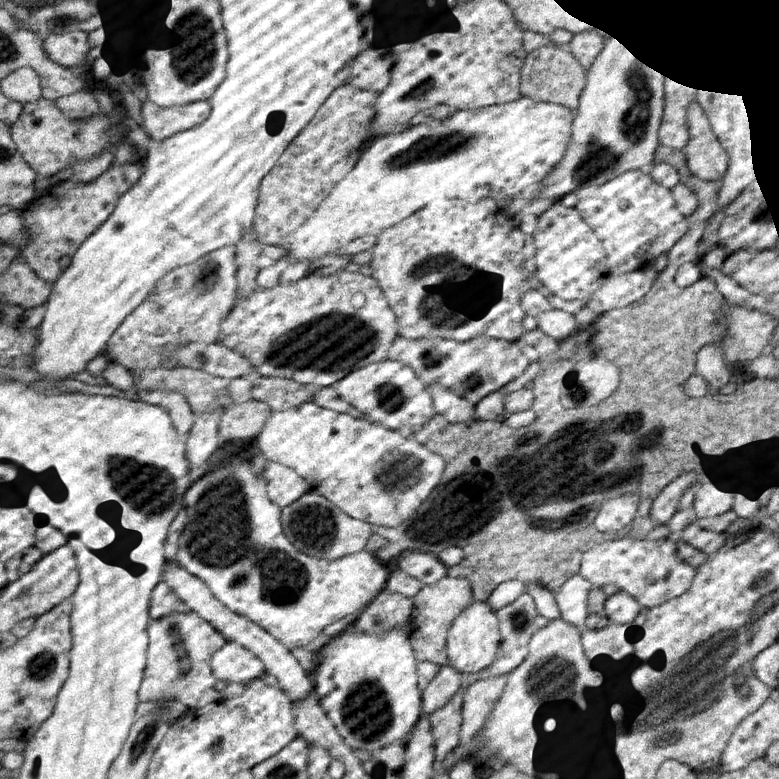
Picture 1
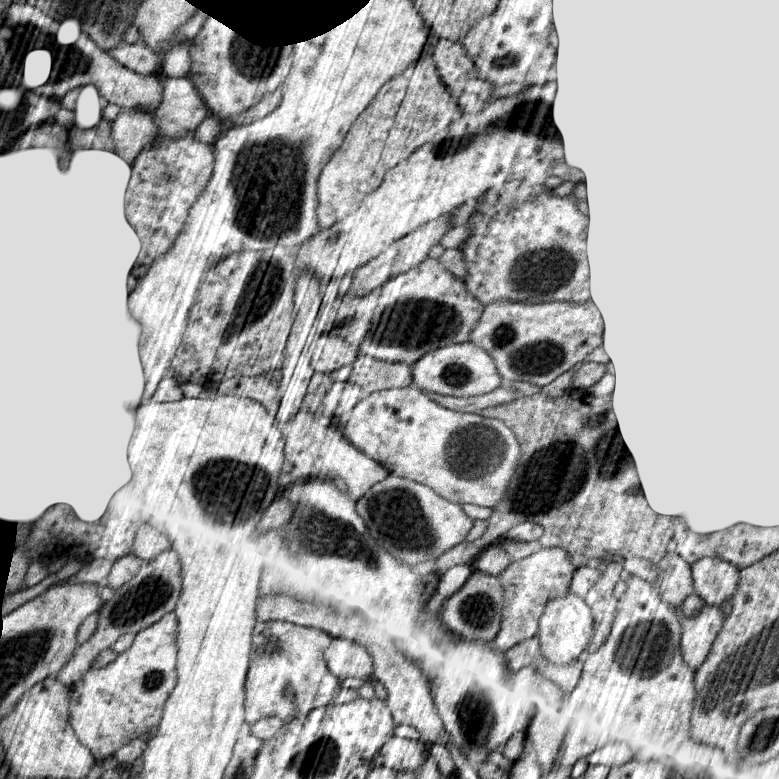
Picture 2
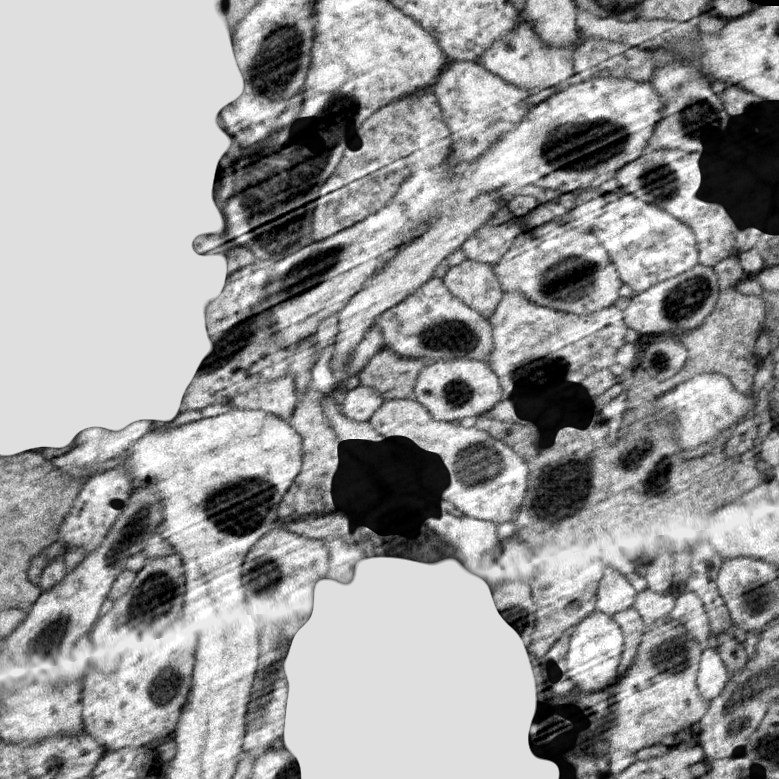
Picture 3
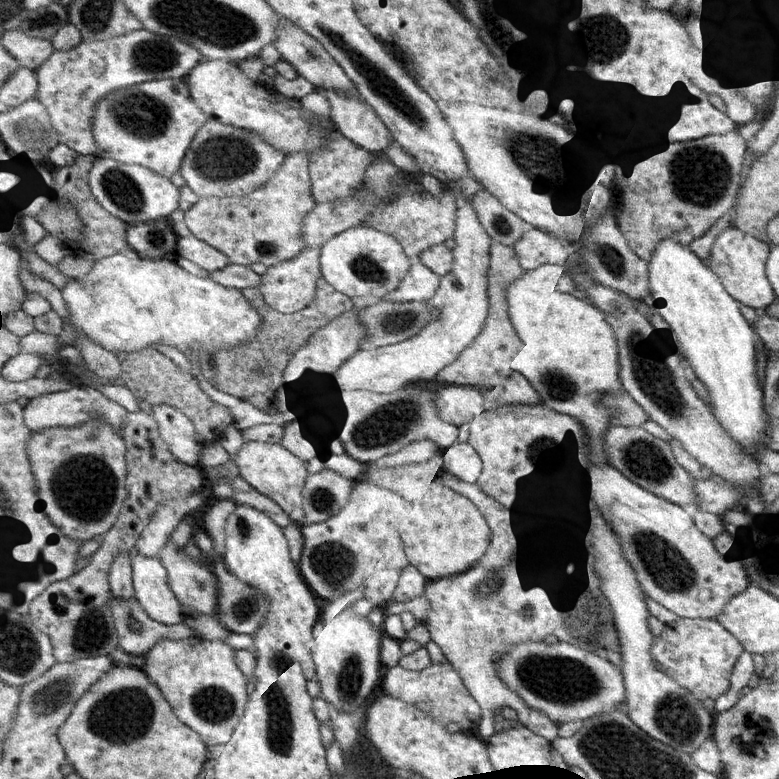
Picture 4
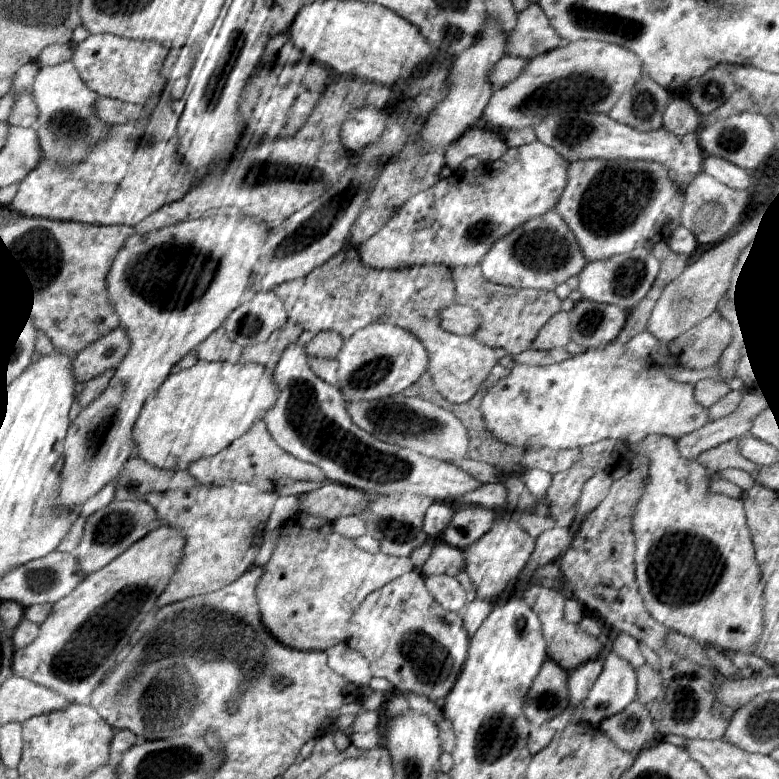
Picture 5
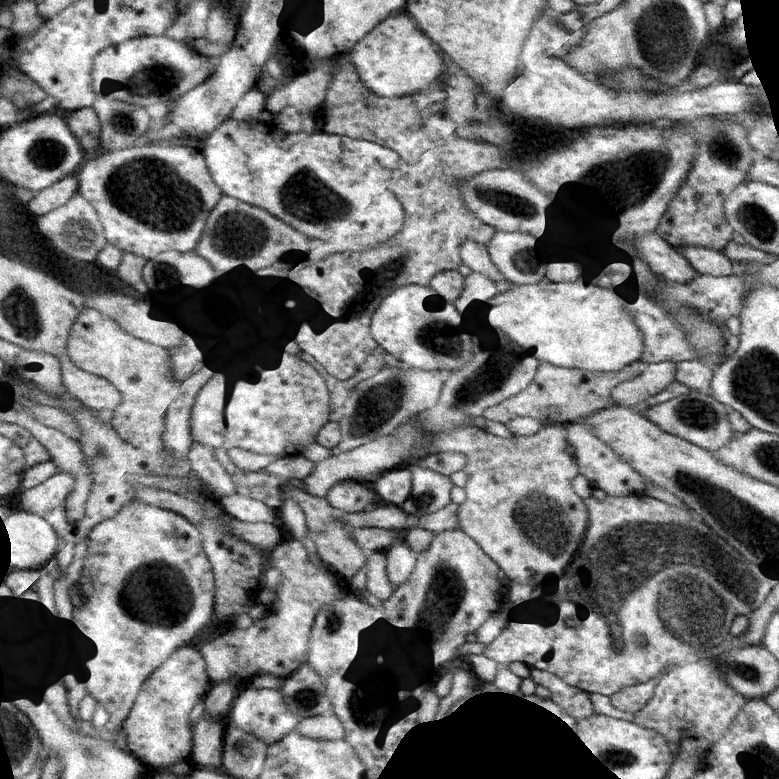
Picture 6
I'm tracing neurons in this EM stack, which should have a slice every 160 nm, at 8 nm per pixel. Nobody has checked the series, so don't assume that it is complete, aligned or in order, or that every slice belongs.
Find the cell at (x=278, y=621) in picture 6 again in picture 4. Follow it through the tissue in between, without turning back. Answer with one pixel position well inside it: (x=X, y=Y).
(x=214, y=522)

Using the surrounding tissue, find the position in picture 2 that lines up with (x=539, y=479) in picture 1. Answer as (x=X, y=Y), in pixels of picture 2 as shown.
(x=621, y=450)

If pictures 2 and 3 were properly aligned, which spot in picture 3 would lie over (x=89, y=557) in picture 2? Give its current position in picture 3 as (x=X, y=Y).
(x=85, y=569)

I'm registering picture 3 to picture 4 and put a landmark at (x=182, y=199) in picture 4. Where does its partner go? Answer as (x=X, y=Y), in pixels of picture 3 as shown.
(x=625, y=320)

